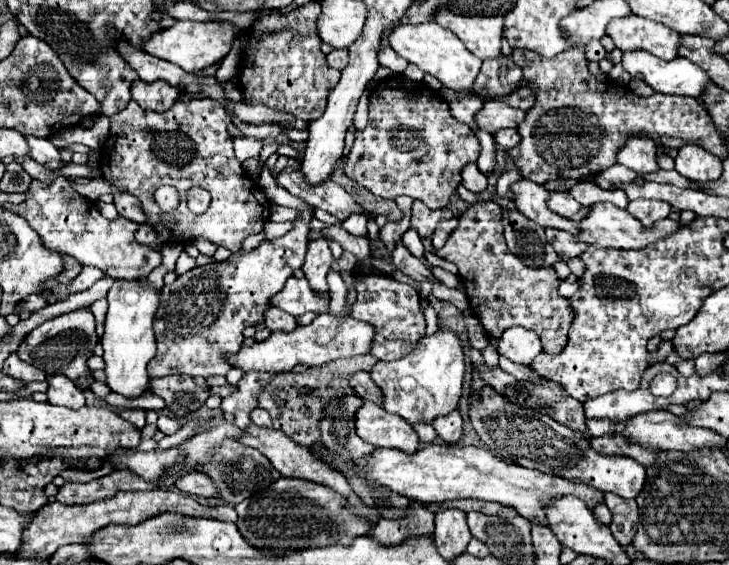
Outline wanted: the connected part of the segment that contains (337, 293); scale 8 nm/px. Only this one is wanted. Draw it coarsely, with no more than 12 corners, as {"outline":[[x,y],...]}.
{"outline":[[337,270],[327,274],[331,314],[345,314],[347,286]]}

